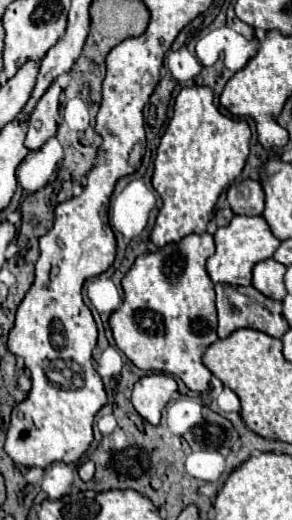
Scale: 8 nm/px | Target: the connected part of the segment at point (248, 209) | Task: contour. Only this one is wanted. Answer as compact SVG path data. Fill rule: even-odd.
M244 179L228 189L228 203L236 215L262 215L264 187L260 179Z

